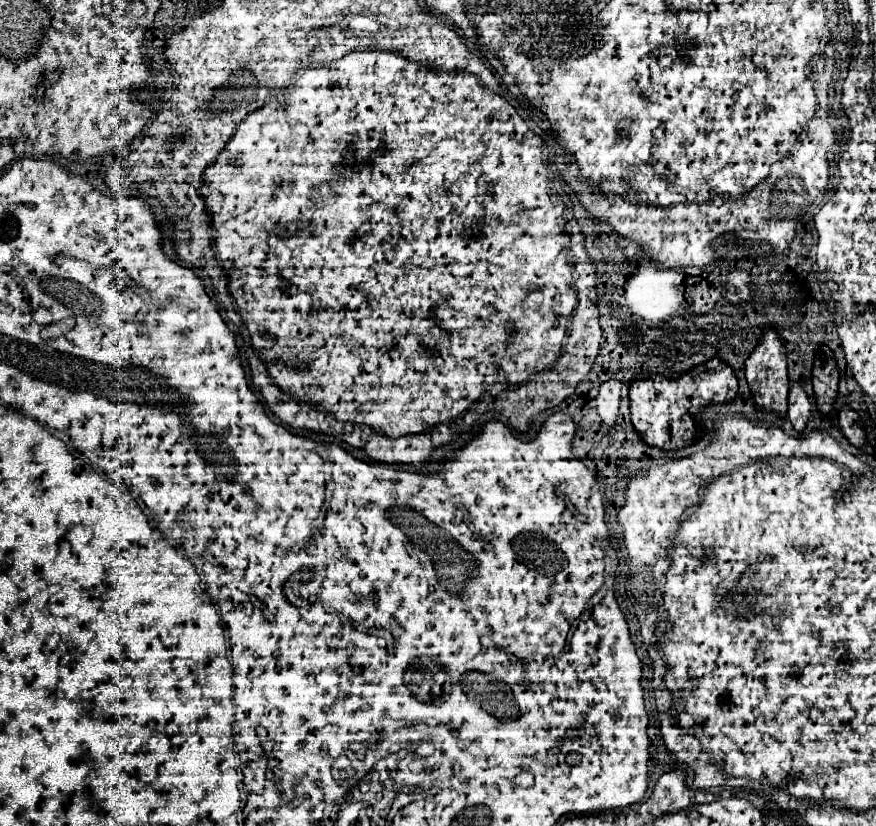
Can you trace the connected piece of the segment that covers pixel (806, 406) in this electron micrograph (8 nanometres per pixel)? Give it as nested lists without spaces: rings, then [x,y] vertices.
[[[795,384],[789,390],[789,410],[787,410],[787,418],[793,424],[793,428],[797,432],[803,432],[807,426],[807,418],[811,412],[811,402],[807,398],[807,394],[803,392],[803,388],[799,384]]]

